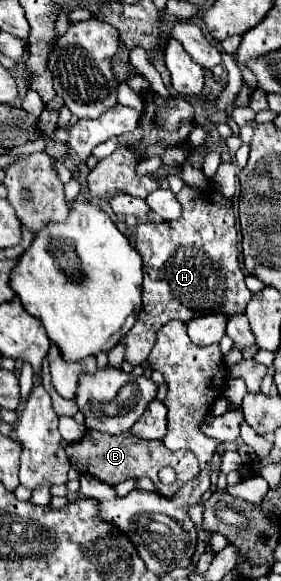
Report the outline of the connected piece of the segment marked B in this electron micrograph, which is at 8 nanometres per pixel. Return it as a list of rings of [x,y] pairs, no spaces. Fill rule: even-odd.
[[[86,430],[82,440],[66,446],[66,454],[72,462],[72,468],[76,468],[80,474],[90,474],[90,476],[94,476],[110,486],[116,486],[128,478],[148,476],[158,486],[160,494],[164,494],[164,496],[174,496],[174,492],[180,488],[180,484],[192,480],[200,472],[198,460],[192,452],[188,452],[188,450],[172,452],[160,440],[140,440],[140,438],[132,436],[130,432],[122,432],[122,434],[112,436],[112,434],[104,434],[104,432],[96,432],[96,430]],[[164,466],[170,466],[176,470],[174,484],[160,482],[158,472]]]

